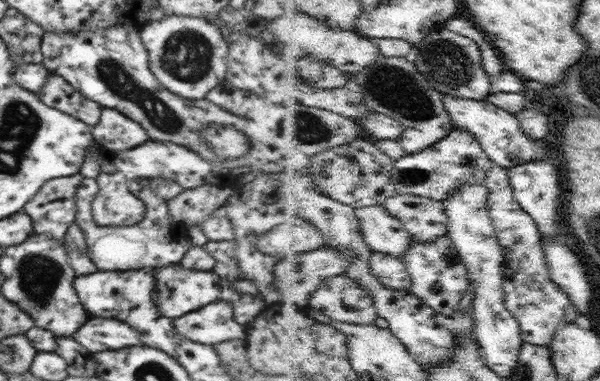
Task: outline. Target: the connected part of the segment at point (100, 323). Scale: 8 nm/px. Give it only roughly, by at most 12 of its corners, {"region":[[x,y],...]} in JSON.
{"region":[[90,319],[72,339],[91,353],[140,346],[116,319]]}

